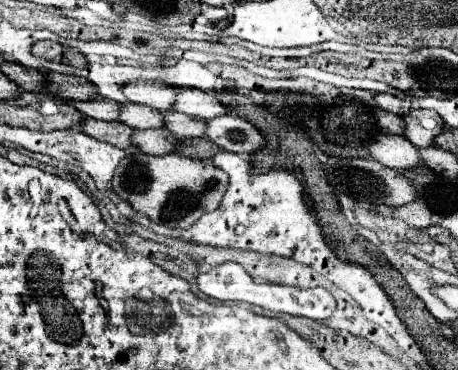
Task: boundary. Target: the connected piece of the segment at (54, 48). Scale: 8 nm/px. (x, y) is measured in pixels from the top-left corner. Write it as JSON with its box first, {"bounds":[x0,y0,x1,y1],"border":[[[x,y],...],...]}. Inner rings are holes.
{"bounds":[32,40,62,60],"border":[[[42,40],[42,42],[36,42],[32,46],[32,52],[40,58],[46,58],[46,60],[62,60],[62,44],[58,42],[52,42],[52,40]]]}

